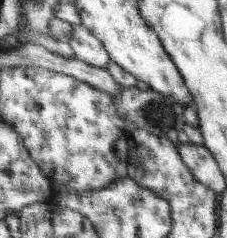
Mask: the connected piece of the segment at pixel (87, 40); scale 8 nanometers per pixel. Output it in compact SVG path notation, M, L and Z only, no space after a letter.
M83 25L73 26L73 31L68 43L74 51L75 58L89 63L89 65L93 65L93 67L106 69L109 61L112 60L101 41Z

